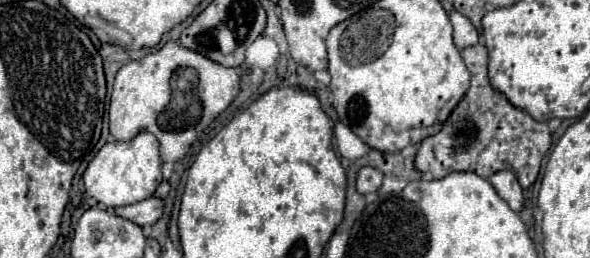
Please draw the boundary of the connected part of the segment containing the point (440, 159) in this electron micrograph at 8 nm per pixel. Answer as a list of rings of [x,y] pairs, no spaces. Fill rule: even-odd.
[[[483,44],[465,48],[461,56],[471,72],[471,88],[451,110],[439,132],[419,144],[415,168],[421,172],[431,172],[435,178],[443,178],[455,170],[473,170],[483,178],[489,178],[495,170],[511,170],[517,176],[519,184],[523,188],[529,188],[535,182],[541,160],[553,142],[549,124],[533,120],[527,112],[515,108],[507,96],[491,86],[491,80],[487,76],[487,50]]]

